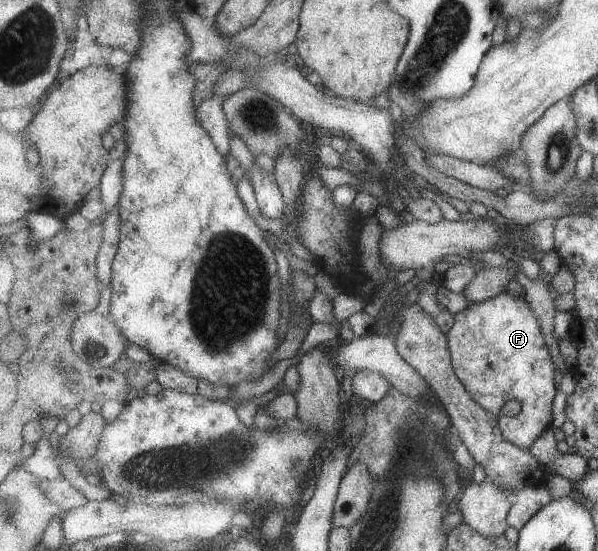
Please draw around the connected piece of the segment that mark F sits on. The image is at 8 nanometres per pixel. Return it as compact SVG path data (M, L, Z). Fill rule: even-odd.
M509 291L494 299L472 304L456 318L455 326L449 333L450 349L458 377L466 384L471 396L492 415L499 419L504 437L521 448L531 449L552 427L554 404L559 393L560 375L551 357L545 335L531 303L525 296L513 296ZM517 399L522 403L521 412L515 417L503 415L509 401Z

